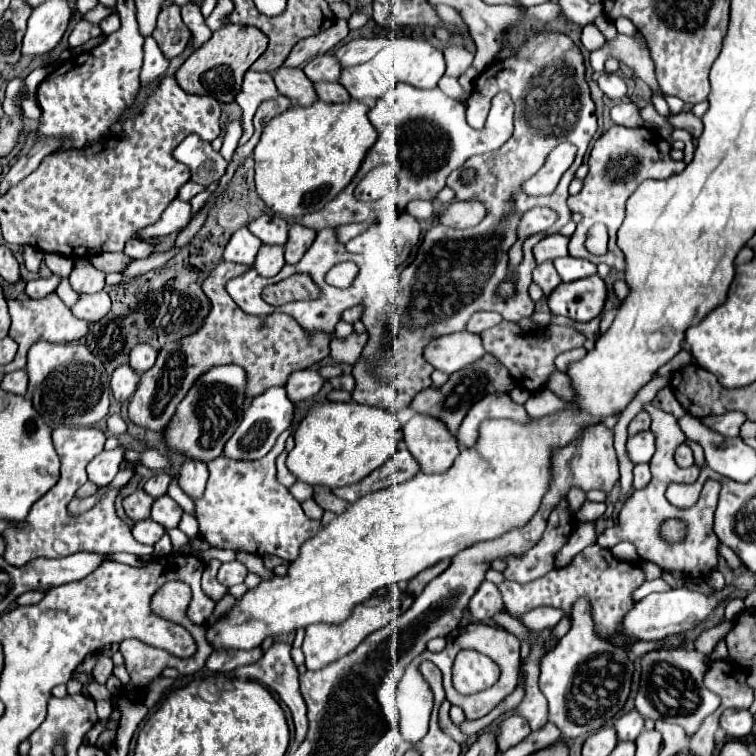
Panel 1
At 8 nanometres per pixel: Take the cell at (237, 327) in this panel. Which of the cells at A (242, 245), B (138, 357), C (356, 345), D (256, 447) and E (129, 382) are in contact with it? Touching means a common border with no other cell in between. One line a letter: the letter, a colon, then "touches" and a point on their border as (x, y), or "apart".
A: touches (236, 263)
B: touches (152, 366)
C: touches (329, 345)
D: touches (267, 389)
E: touches (136, 388)

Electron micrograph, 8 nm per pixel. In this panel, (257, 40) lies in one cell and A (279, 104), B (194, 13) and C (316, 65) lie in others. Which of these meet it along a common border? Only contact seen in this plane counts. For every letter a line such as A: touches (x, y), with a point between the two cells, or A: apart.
A: apart
B: touches (205, 41)
C: apart

